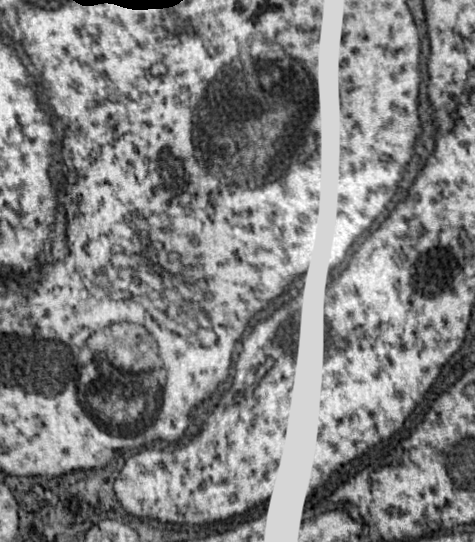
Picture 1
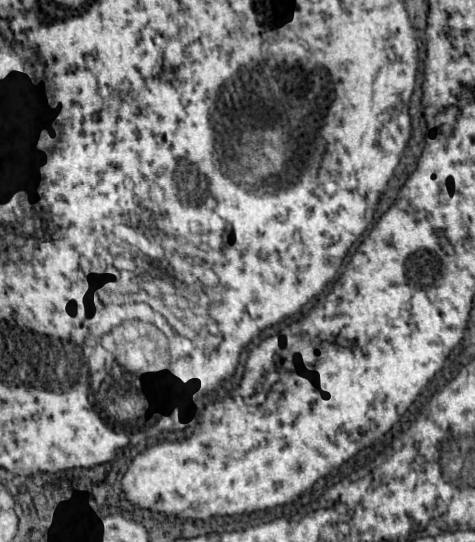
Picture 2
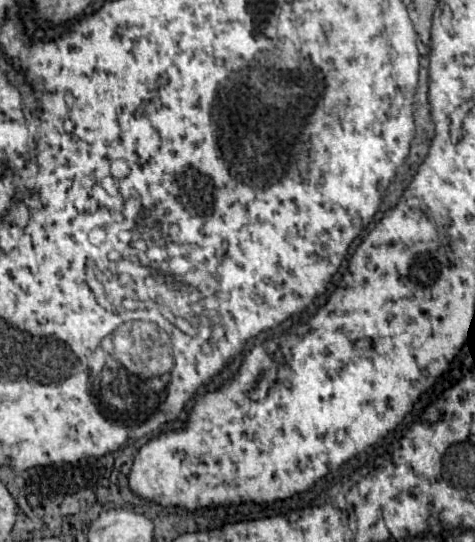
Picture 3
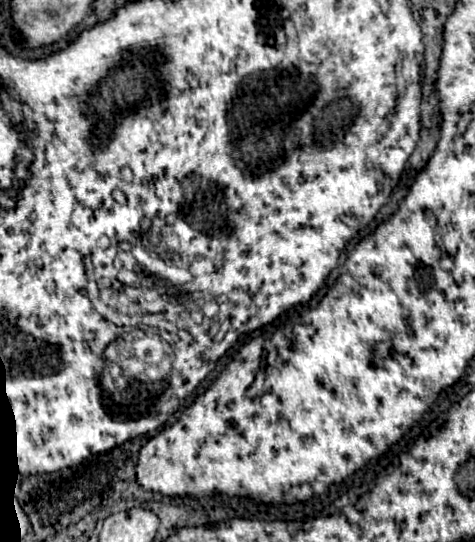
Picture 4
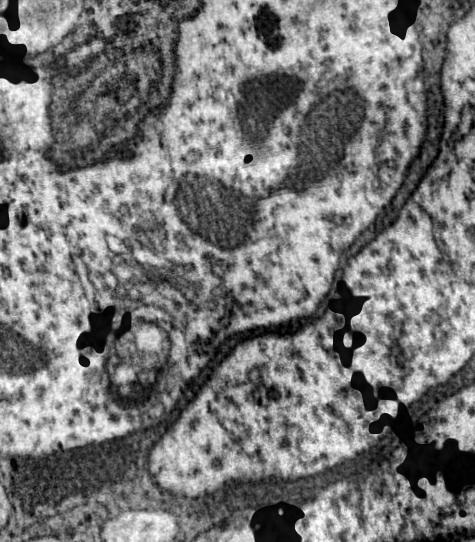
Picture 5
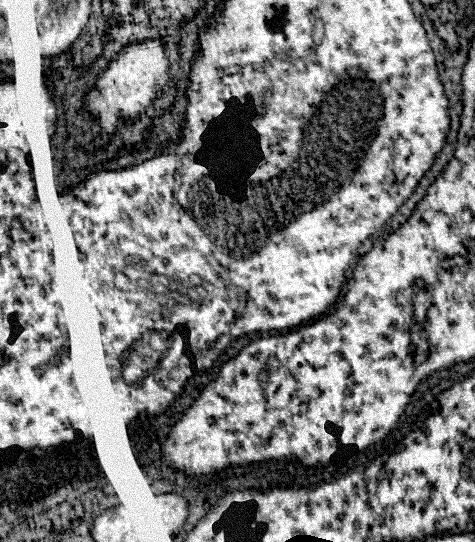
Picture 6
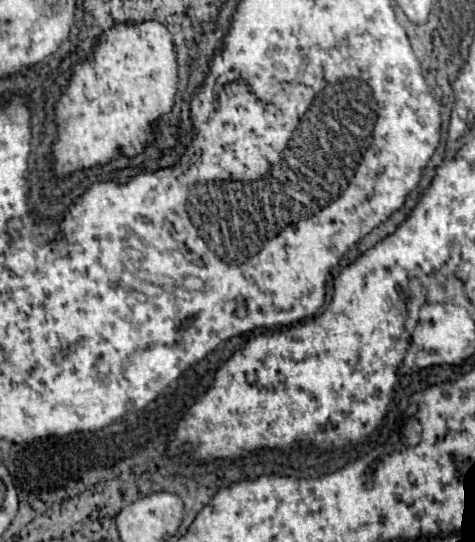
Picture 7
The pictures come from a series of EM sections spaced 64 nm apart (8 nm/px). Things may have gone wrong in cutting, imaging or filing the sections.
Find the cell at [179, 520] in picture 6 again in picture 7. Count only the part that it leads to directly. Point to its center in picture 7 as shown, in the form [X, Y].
[148, 523]

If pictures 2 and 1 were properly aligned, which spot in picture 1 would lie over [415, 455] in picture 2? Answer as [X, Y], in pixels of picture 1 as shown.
[424, 457]

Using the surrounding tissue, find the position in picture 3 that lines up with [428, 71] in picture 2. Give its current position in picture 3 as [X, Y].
[428, 69]

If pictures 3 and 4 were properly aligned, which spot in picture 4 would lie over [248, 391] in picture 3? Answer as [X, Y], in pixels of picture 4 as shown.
[246, 390]

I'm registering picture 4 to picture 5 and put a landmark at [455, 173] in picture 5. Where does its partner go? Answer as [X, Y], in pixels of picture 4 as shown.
[455, 169]

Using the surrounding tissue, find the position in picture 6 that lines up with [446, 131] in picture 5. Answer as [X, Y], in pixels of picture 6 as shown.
[460, 128]

